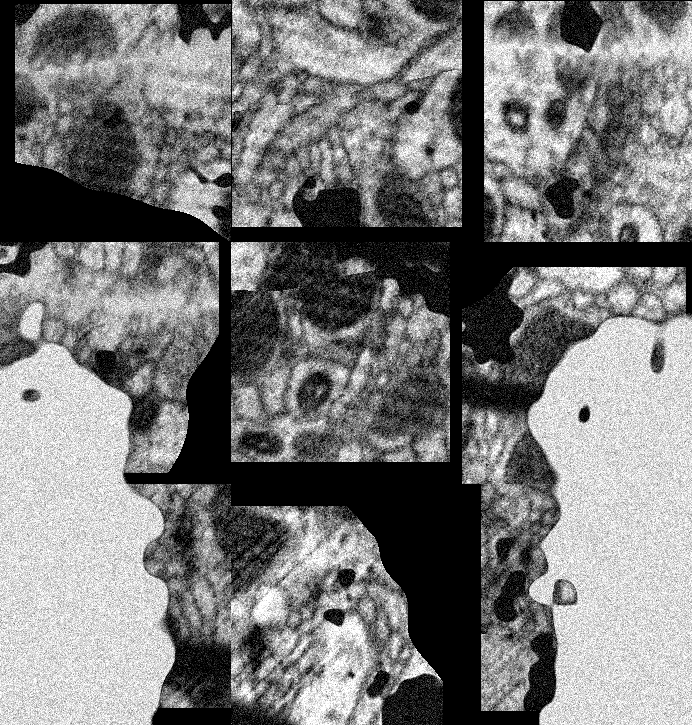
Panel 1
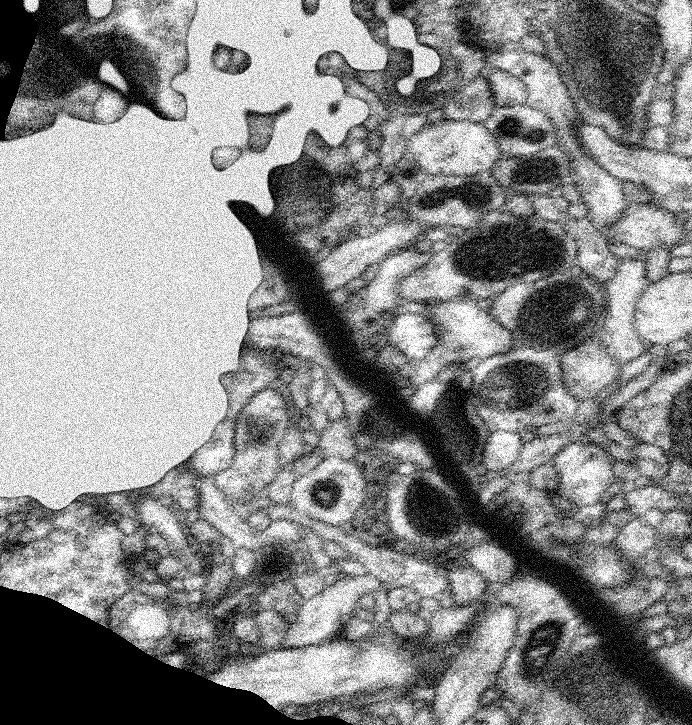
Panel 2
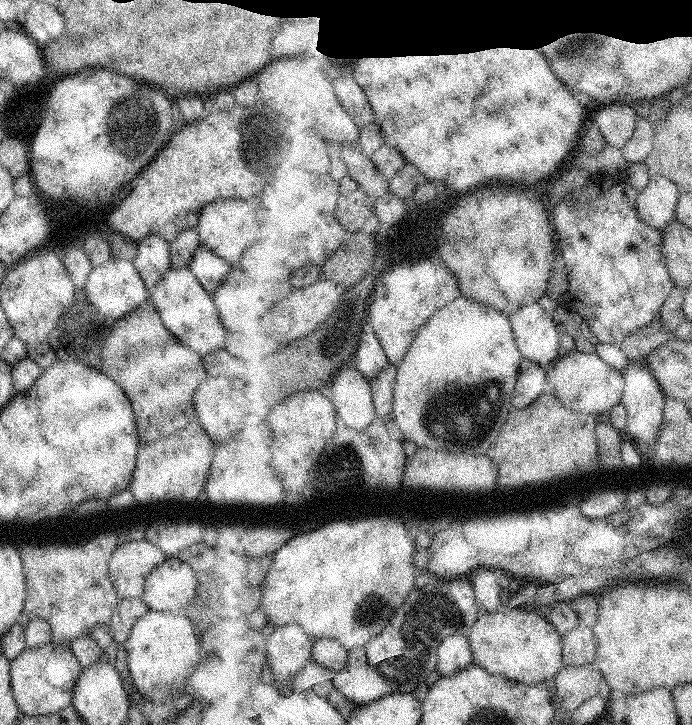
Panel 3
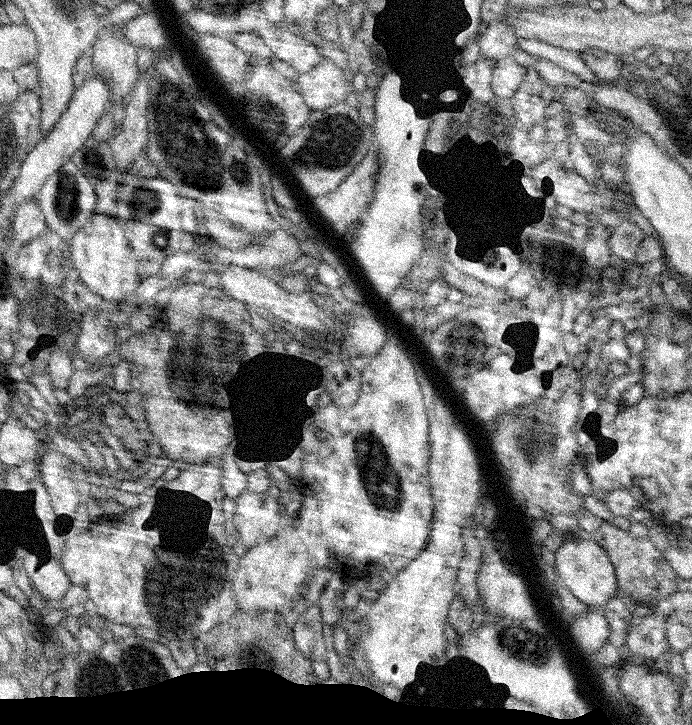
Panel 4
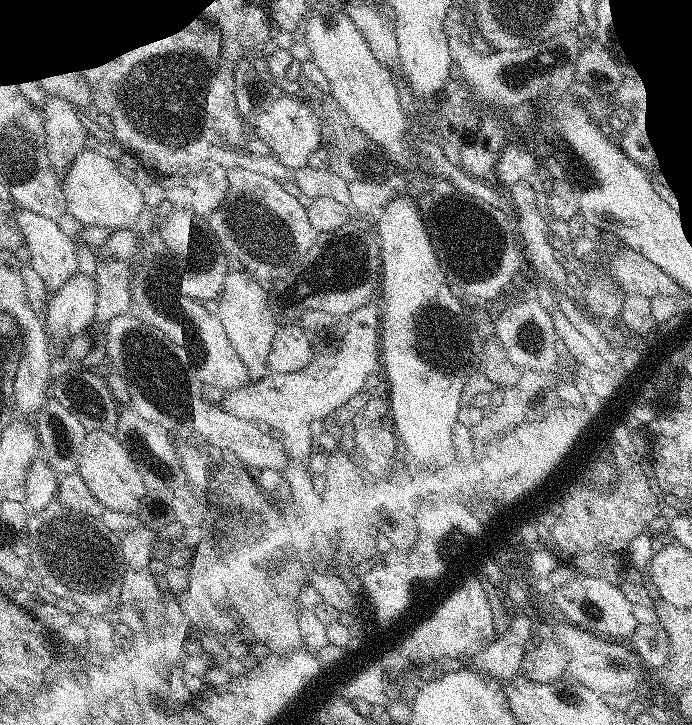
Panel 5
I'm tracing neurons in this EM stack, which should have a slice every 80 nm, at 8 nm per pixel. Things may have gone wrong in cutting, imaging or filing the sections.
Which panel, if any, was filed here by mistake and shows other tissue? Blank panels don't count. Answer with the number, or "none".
3

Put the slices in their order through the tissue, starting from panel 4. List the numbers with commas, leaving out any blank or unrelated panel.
4, 2, 5, 1

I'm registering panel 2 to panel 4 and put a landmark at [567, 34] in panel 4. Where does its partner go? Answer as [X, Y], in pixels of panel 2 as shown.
[479, 652]

